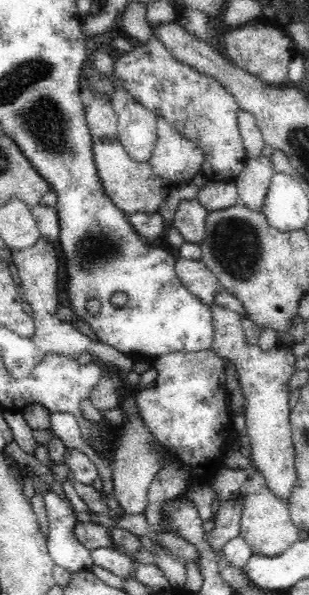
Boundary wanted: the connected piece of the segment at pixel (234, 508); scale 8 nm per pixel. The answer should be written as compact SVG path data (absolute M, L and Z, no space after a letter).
M241 497L237 501L221 501L215 505L213 519L215 529L211 535L205 535L205 541L215 553L221 553L227 541L241 537Z

